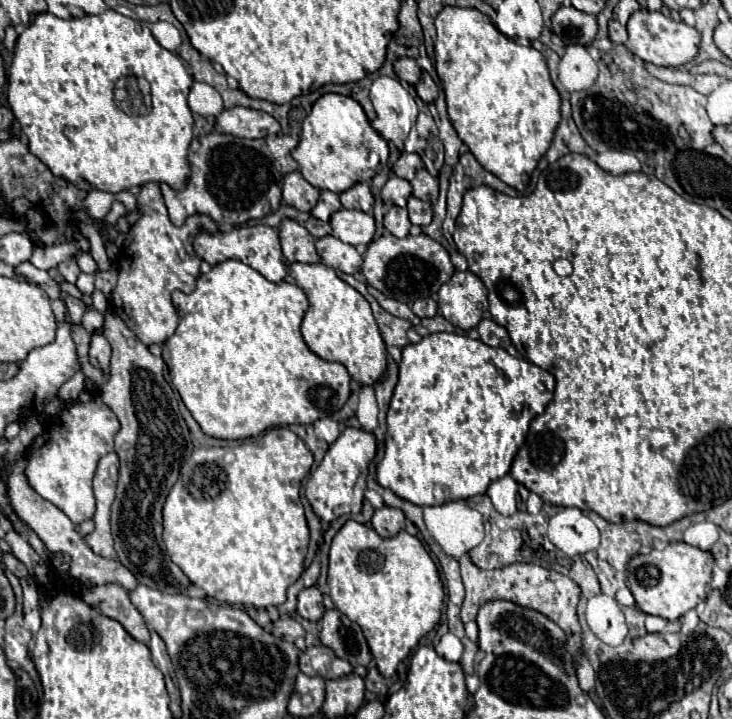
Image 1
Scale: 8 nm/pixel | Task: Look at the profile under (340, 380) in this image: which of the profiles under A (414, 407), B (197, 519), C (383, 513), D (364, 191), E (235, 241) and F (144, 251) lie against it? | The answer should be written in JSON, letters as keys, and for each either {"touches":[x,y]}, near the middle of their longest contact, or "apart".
{"A":"apart","B":{"touches":[278,426]},"C":"apart","D":"apart","E":{"touches":[250,267]},"F":{"touches":[176,308]}}

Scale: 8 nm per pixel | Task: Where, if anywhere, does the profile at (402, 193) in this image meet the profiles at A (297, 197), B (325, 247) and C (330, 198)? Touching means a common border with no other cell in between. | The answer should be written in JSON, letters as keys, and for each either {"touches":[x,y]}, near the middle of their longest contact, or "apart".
{"A":"apart","B":"apart","C":"apart"}

